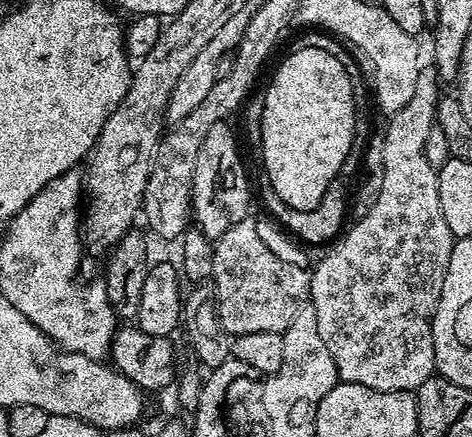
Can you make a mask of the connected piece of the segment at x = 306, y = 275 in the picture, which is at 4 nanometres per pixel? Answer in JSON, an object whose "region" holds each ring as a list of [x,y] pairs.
{"region":[[[247,218],[240,222],[236,222],[236,226],[232,226],[232,230],[228,230],[221,238],[213,241],[213,246],[214,274],[212,277],[212,295],[214,297],[214,303],[218,309],[218,325],[220,325],[220,327],[222,327],[223,330],[231,336],[231,338],[248,334],[264,334],[265,332],[283,333],[286,331],[288,326],[292,326],[292,318],[296,318],[296,314],[300,314],[303,304],[310,299],[311,273],[300,266],[289,265],[288,262],[284,262],[283,259],[272,254],[272,251],[268,250],[268,248],[264,246],[263,239],[259,237],[257,233],[257,219],[254,218]]]}

